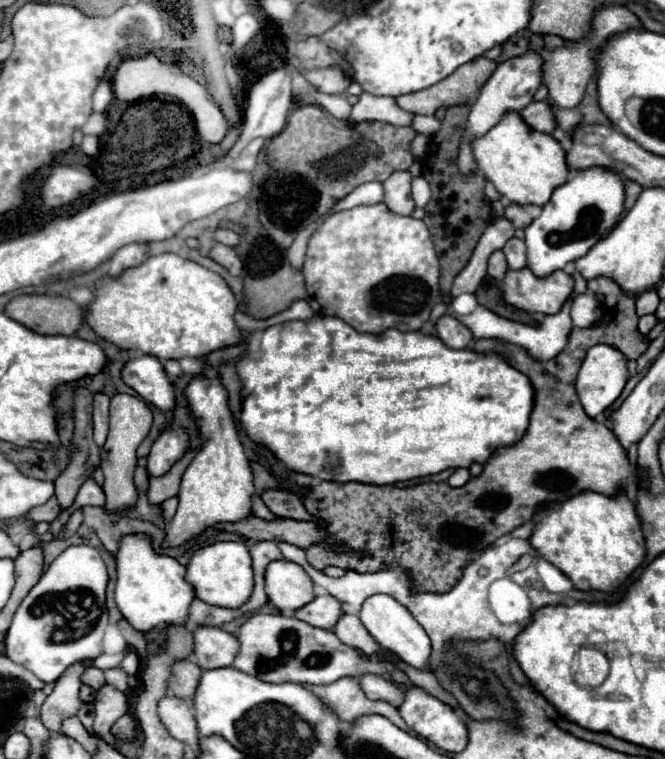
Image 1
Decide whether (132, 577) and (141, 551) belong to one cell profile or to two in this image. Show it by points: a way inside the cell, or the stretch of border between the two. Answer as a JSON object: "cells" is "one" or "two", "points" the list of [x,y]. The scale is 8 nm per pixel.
{"cells":"one","points":[[136,564]]}

